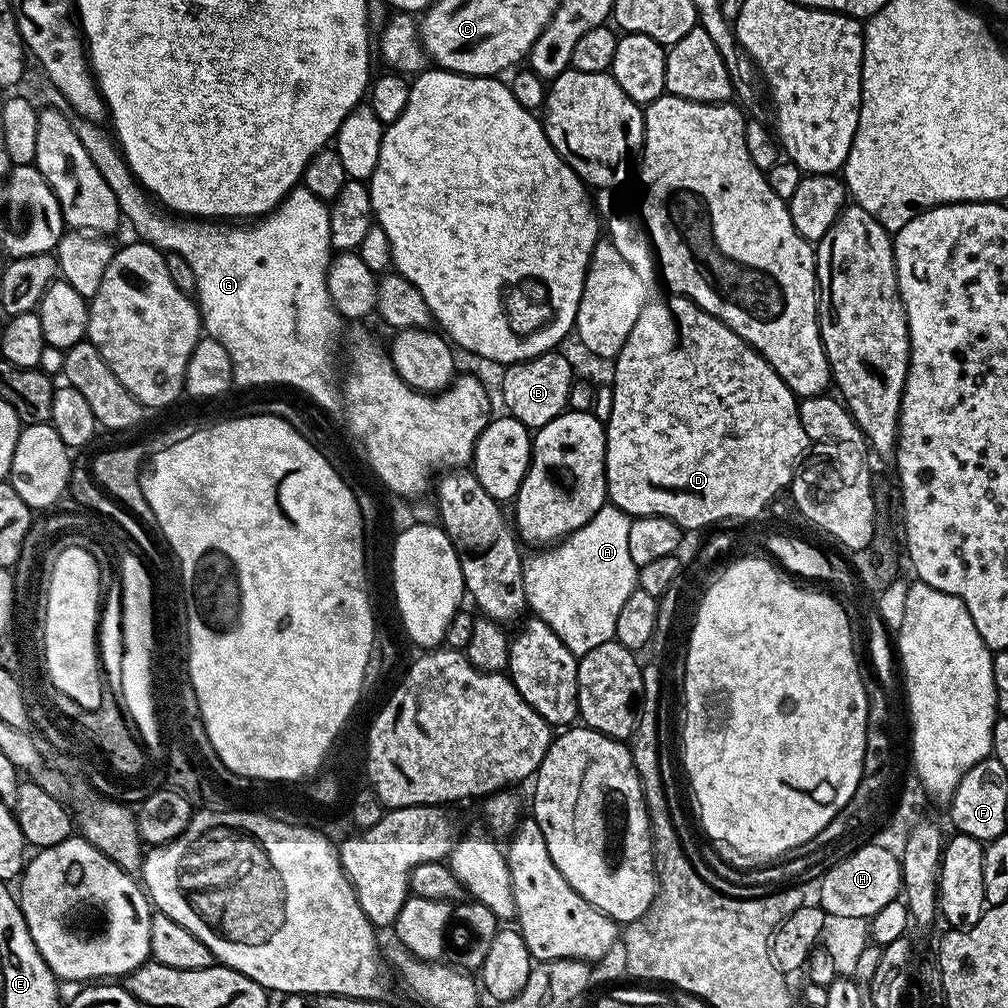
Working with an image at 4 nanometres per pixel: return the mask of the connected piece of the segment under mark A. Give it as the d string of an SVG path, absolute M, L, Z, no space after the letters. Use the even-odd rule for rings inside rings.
M605 502L578 530L559 541L555 547L548 546L537 556L524 560L524 589L528 599L528 608L535 619L546 622L560 641L566 645L577 658L584 656L594 646L602 646L602 642L613 639L616 634L618 613L626 603L626 598L638 586L638 569L634 558L630 558L630 526L632 520L610 502Z

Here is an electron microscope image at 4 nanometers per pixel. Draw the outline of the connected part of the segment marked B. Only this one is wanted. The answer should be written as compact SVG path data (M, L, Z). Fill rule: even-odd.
M563 351L544 352L542 355L533 358L533 360L523 360L517 364L509 364L503 369L503 372L504 377L500 380L500 396L504 399L505 406L508 407L505 408L507 415L518 418L518 422L522 422L528 429L535 430L546 426L546 422L558 418L568 408L574 369Z

